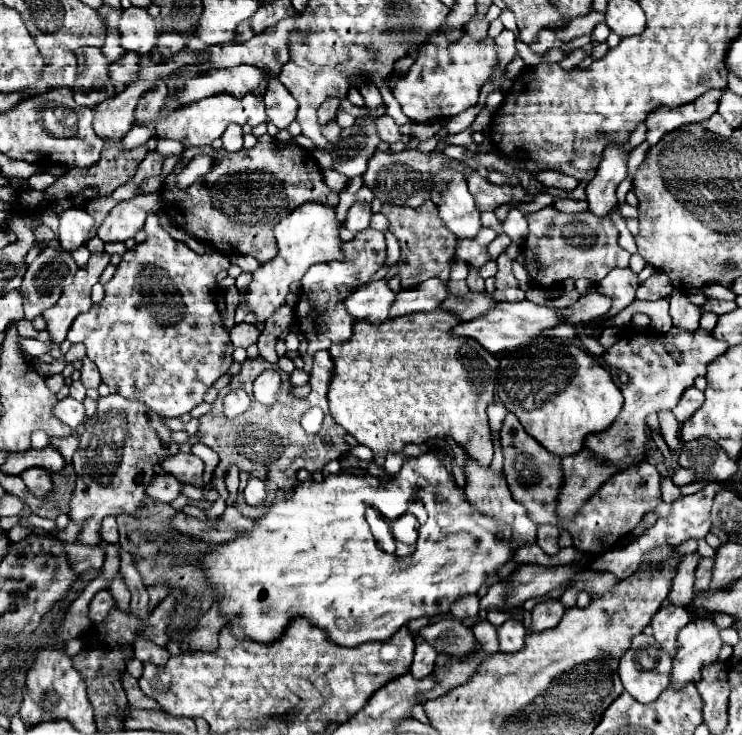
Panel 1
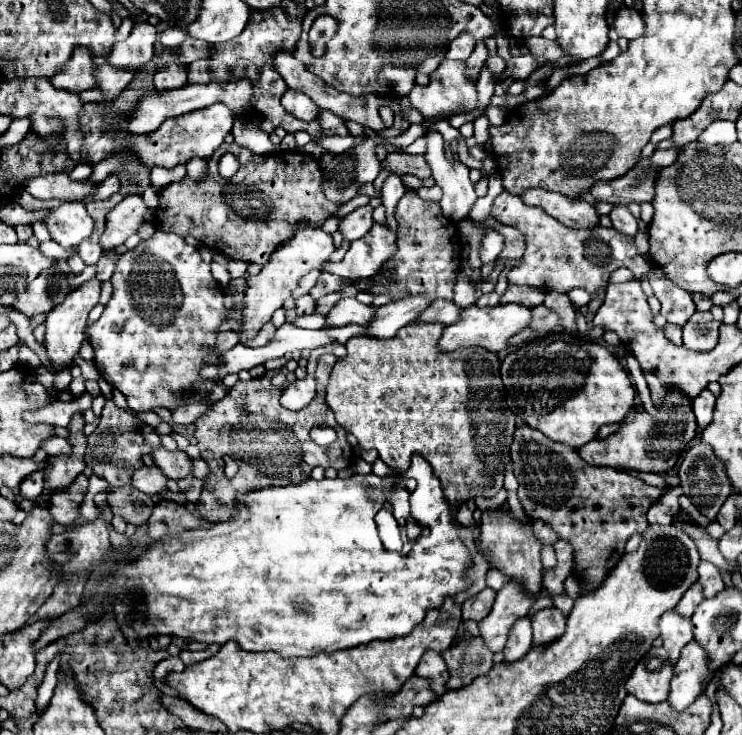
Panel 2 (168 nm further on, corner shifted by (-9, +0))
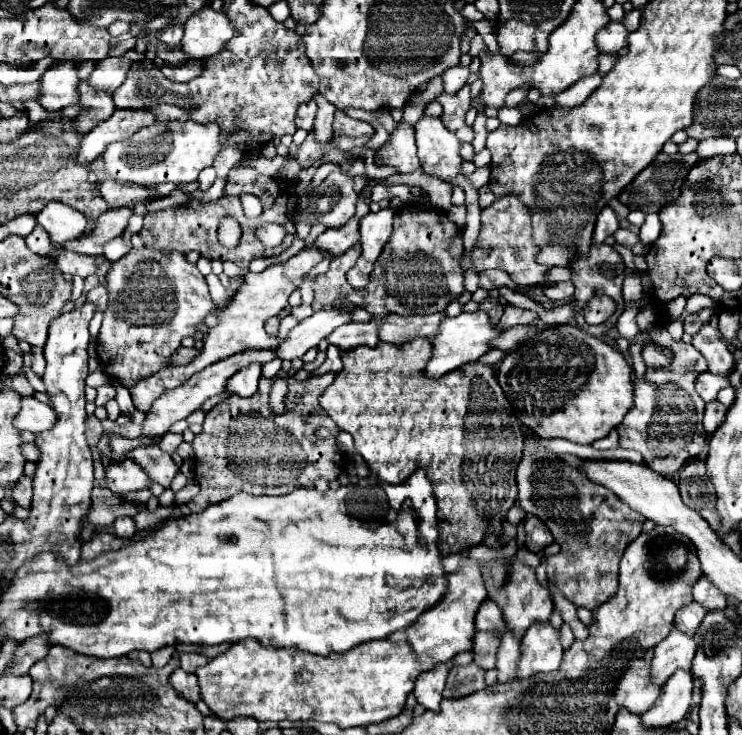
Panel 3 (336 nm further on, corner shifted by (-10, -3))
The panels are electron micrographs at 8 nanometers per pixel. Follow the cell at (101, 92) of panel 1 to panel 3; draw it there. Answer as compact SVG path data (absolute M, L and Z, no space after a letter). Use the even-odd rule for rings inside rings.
M59 60L41 76L41 106L49 112L79 102L79 76L75 60Z

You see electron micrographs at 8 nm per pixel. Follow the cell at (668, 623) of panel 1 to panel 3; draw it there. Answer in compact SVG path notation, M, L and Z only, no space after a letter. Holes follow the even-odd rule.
M673 626L669 636L655 646L655 658L651 660L653 682L663 686L677 668L689 670L693 656L695 656L695 640L683 634L677 626Z

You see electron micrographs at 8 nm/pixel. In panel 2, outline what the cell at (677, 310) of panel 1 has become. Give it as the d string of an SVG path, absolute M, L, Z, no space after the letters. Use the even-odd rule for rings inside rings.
M696 311L690 321L682 327L684 347L692 351L710 351L718 343L718 327L720 323L712 319L710 313Z

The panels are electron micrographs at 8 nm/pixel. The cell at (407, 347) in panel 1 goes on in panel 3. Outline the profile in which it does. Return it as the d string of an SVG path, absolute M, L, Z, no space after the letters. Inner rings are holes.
M415 338L411 342L405 344L387 344L387 342L379 342L375 348L369 346L359 346L353 350L347 350L341 354L343 360L343 370L335 376L335 382L321 394L319 404L321 408L329 414L329 418L345 432L349 432L355 440L355 448L357 452L365 458L367 466L371 470L375 470L379 474L381 480L389 482L389 484L401 484L405 482L417 468L423 468L427 472L427 478L433 484L433 494L437 500L437 508L439 508L439 548L441 554L455 554L459 550L465 550L473 544L483 542L485 534L501 534L501 522L507 516L507 510L513 506L515 498L517 498L517 484L515 484L515 468L517 462L521 458L521 450L523 450L523 430L521 430L521 422L519 418L515 418L511 406L507 406L507 398L499 386L495 370L486 364L478 361L465 364L457 370L448 372L441 378L433 379L425 376L425 364L431 358L431 340L427 338ZM375 402L381 402L381 410L375 412Z

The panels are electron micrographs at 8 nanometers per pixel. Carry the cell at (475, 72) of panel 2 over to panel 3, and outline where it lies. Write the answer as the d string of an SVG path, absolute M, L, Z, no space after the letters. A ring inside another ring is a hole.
M465 84L457 94L439 94L437 102L443 106L441 122L461 140L473 142L473 130L465 124L465 112L471 108L471 88Z

